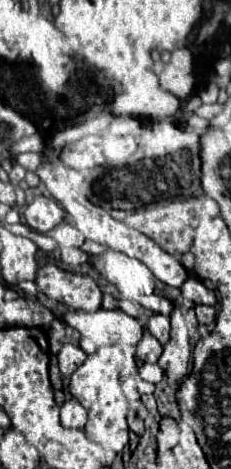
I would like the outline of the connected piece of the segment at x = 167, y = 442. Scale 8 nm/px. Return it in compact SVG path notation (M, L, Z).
M172 419L160 421L160 431L156 433L158 447L174 447L176 445L176 427L178 427L178 423Z

